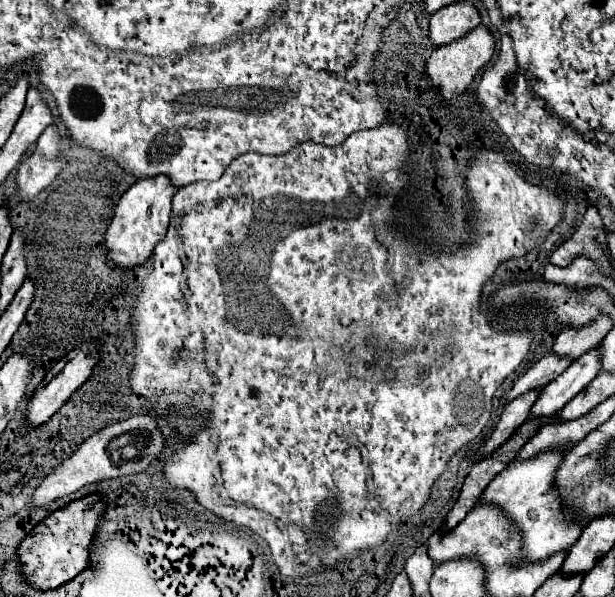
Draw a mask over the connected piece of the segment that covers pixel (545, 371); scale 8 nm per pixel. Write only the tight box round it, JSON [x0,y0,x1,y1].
[509,353,571,401]

